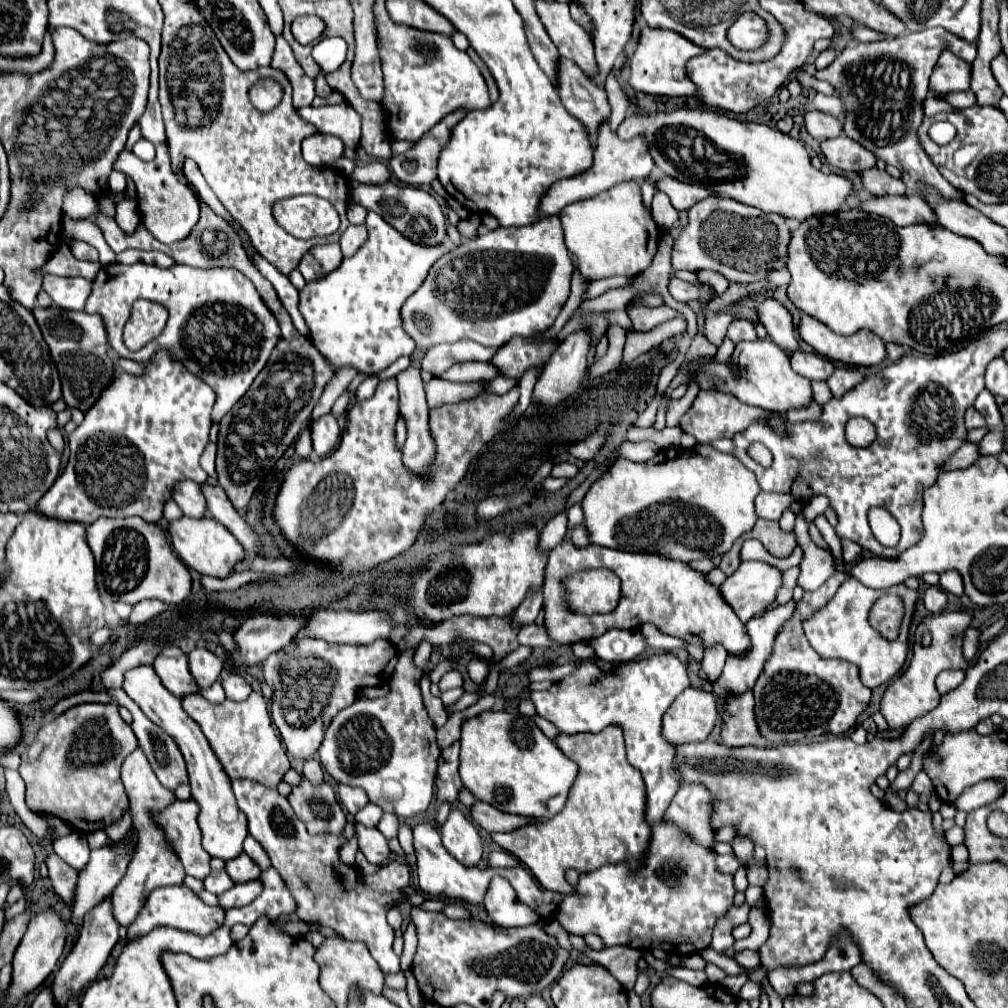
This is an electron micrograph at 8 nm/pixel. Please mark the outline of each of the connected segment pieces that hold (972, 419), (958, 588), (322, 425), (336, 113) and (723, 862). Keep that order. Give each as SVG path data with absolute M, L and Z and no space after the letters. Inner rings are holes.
M970 407L965 413L964 424L967 430L971 430L974 428L985 427L986 421L983 415L976 411L974 407Z
M957 571L943 573L939 585L941 585L943 591L947 591L947 593L951 593L955 597L961 597L963 595L963 581L961 581L961 575Z
M331 413L319 417L317 421L311 423L311 433L313 433L313 449L317 455L329 455L337 443L339 443L339 425Z
M341 103L333 107L333 121L329 121L329 135L341 137L343 141L349 141L349 145L359 145L361 117L351 105Z
M719 855L719 857L717 857L717 865L719 865L719 869L721 869L723 873L733 875L733 873L741 867L741 861L739 861L735 855Z

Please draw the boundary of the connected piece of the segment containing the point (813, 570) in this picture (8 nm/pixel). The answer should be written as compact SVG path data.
M803 511L797 513L795 519L795 535L797 535L797 543L803 547L805 555L803 561L799 563L799 577L797 577L797 585L801 585L805 591L813 591L817 587L821 587L833 573L833 557L831 553L821 547L817 547L807 533L807 521L803 517Z

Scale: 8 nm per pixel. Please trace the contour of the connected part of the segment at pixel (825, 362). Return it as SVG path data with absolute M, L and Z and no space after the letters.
M797 351L791 355L791 367L811 381L827 381L835 371L835 365L829 359L805 351Z

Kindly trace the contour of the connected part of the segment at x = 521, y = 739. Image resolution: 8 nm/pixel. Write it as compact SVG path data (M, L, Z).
M485 711L473 719L467 719L461 729L461 781L463 785L479 799L485 801L499 811L535 817L535 819L551 819L557 815L569 795L571 783L577 779L579 767L569 757L563 755L555 741L547 739L541 729L535 725L531 717L525 717L517 711Z

